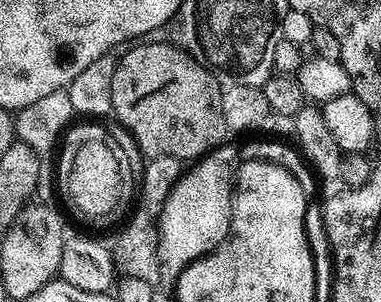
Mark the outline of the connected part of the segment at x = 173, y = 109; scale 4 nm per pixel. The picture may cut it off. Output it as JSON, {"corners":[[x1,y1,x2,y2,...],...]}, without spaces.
{"corners":[[164,39,151,41,133,44,119,54,114,83,110,83,112,113,115,120,132,133,145,158,170,155,185,163,195,162,224,145,224,136,229,136,230,133,226,119,222,119,221,82,207,65,198,63,179,45,173,45]]}

